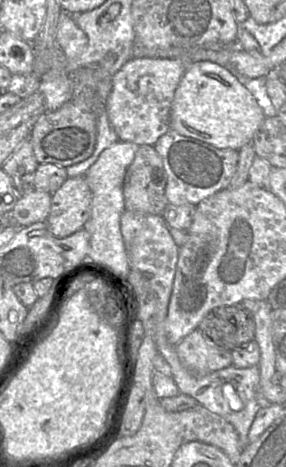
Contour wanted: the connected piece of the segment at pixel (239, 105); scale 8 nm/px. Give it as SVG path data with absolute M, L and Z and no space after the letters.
M209 61L193 62L186 68L175 91L170 129L219 149L239 150L252 143L266 117L266 108L230 71Z

